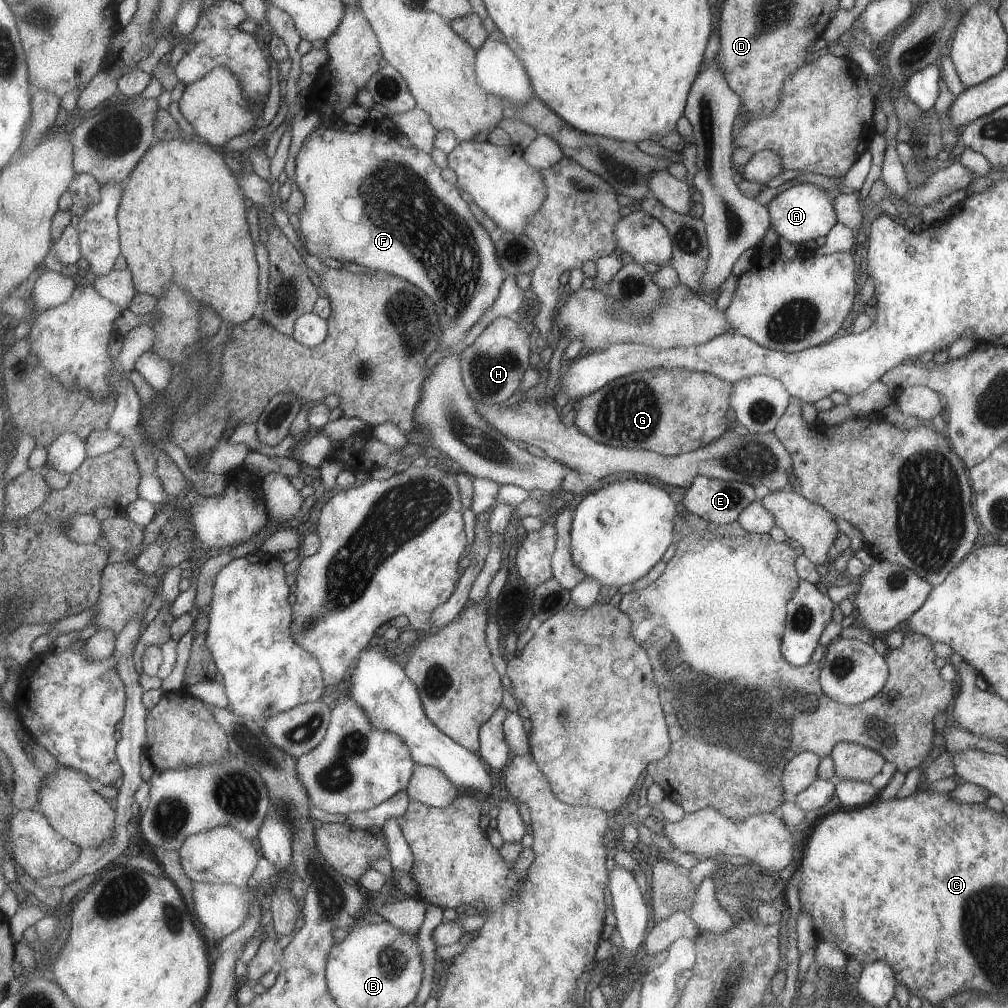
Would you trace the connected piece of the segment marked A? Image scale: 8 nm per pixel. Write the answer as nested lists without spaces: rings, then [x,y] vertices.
[[[811,183],[789,186],[766,204],[770,227],[779,237],[797,247],[807,241],[814,241],[819,236],[825,236],[836,223],[836,214],[832,207],[832,200],[828,197],[828,191]]]

